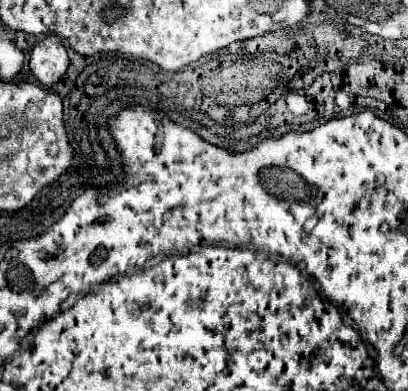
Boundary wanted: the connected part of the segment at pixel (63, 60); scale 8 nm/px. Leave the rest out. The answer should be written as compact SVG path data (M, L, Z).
M57 35L43 39L30 55L29 68L43 87L53 87L67 71L69 57Z

